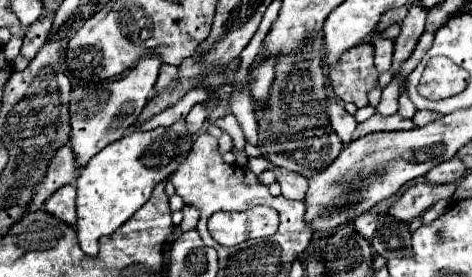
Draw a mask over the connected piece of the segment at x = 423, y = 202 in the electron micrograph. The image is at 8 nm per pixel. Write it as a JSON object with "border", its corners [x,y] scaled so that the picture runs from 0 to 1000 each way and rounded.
{"border":[[[907,657],[873,664],[822,758],[822,773],[852,801],[869,801],[907,751],[915,751],[928,722],[958,715],[962,693],[966,664],[907,664]]]}

